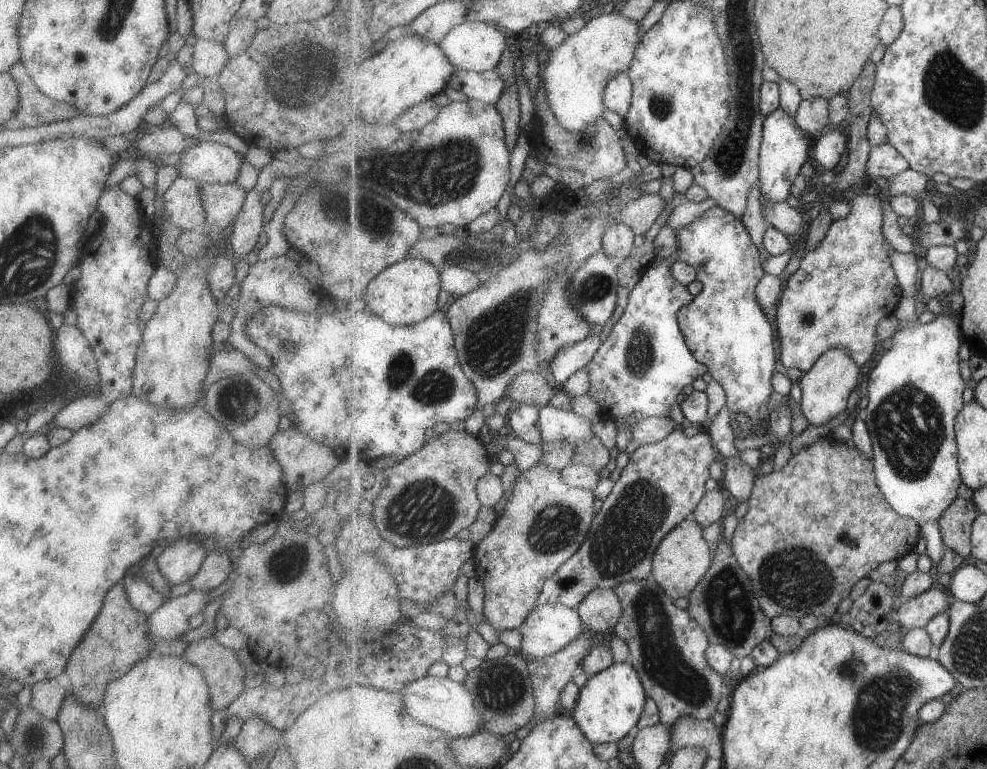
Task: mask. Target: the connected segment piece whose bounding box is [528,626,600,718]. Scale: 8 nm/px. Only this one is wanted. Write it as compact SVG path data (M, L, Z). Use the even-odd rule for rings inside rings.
M585 626L584 631L567 644L563 650L550 654L544 659L528 660L528 670L532 676L533 688L536 690L537 718L541 718L541 716L553 717L556 714L555 710L557 710L557 703L560 702L561 692L564 691L567 684L572 682L573 675L582 668L585 659L591 654L599 638L600 636L591 628Z

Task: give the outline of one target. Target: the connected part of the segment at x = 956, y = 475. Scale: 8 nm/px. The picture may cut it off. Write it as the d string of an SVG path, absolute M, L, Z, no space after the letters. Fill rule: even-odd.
M939 296L936 299L945 311L936 314L937 318L933 322L923 324L919 317L915 322L898 321L890 349L882 355L877 368L868 378L869 403L863 415L873 441L872 460L879 488L901 516L913 517L920 524L920 536L927 540L926 552L933 562L932 565L938 569L947 550L941 532L941 516L955 502L957 490L964 483L959 466L956 424L957 416L965 406L963 392L970 383L961 378L959 360L963 334L959 318L945 300L941 300Z

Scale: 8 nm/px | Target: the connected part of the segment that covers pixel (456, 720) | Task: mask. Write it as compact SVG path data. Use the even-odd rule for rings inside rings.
M427 675L407 684L401 694L405 696L405 708L413 718L423 724L446 732L451 738L467 738L473 734L483 733L485 718L477 708L476 697L469 692L464 683L455 682L451 678L437 678Z

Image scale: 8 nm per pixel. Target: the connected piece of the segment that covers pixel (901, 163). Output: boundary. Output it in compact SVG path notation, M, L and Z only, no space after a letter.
M891 143L883 146L874 146L868 162L868 174L871 179L891 179L901 172L911 169L909 161Z

